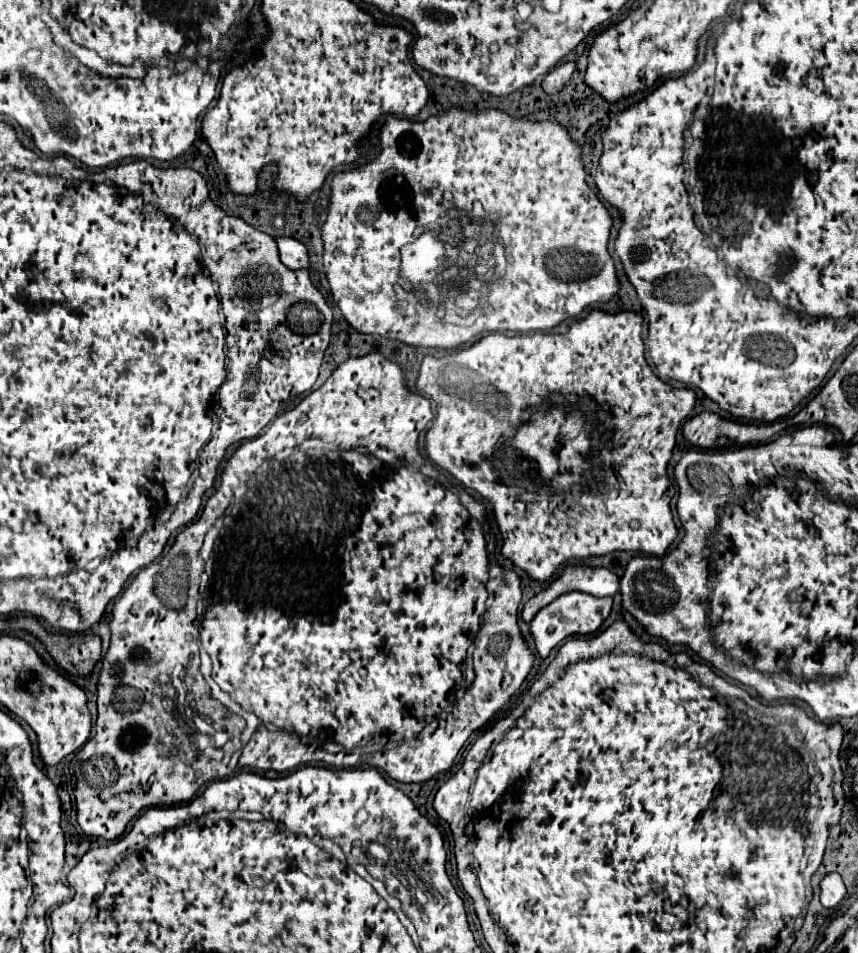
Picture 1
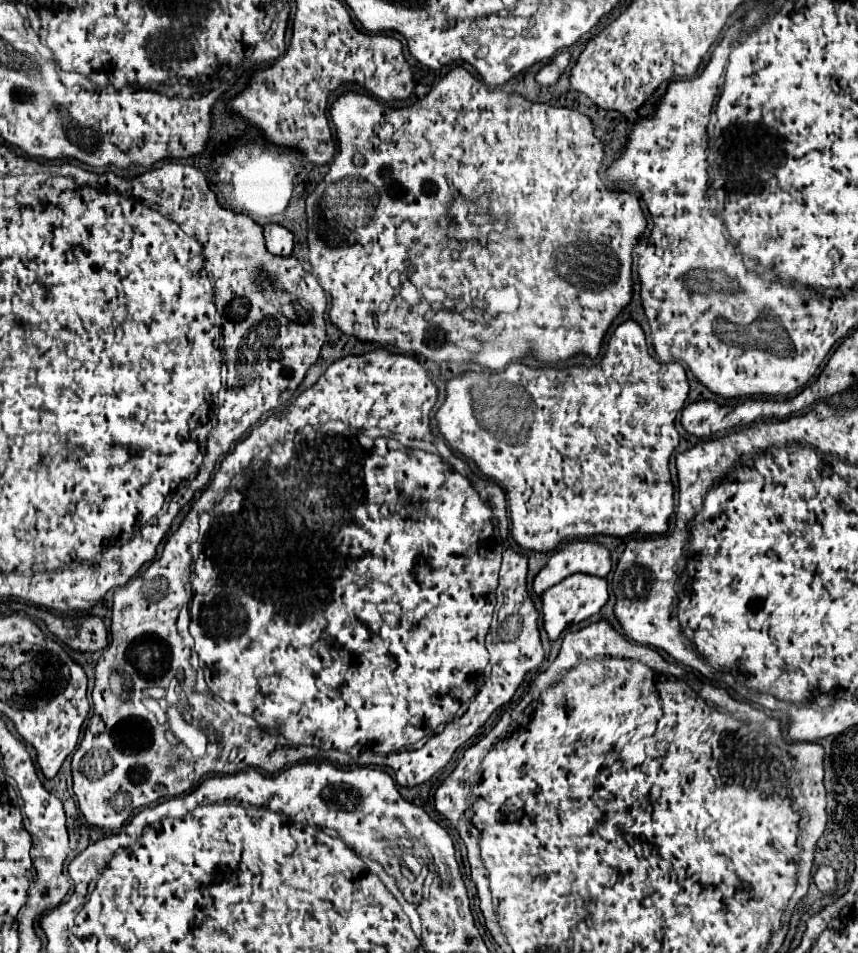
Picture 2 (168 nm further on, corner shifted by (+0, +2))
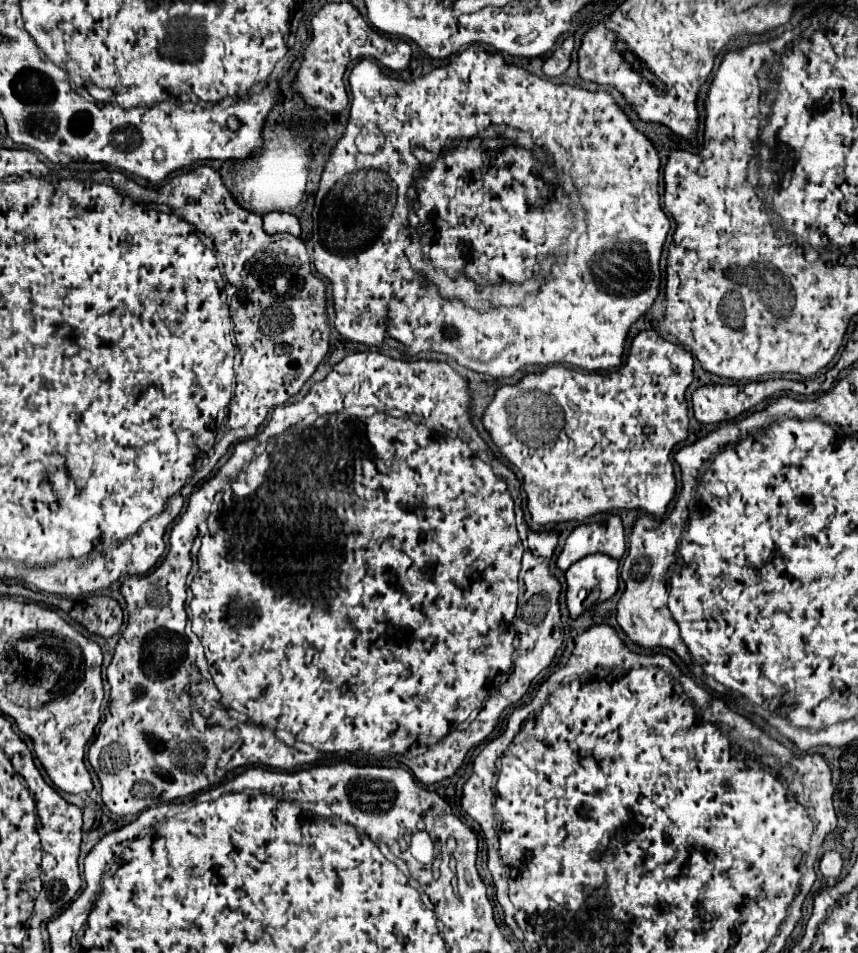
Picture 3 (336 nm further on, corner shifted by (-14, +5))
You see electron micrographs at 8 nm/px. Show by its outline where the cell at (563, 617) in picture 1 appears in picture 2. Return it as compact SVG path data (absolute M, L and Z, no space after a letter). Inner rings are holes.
M574 575L550 587L550 591L542 595L542 619L544 619L544 631L548 633L548 639L556 641L570 623L574 625L574 623L586 621L588 617L596 615L606 605L606 601L608 601L606 579L598 579L592 575Z

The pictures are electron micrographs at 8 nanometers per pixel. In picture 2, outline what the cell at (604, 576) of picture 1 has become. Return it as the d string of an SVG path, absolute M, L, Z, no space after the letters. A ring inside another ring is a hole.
M578 541L570 543L568 547L556 551L546 567L536 575L534 579L534 593L542 595L552 585L560 583L562 579L584 573L584 575L596 575L596 577L608 577L612 569L610 553L606 547L596 545L592 541Z

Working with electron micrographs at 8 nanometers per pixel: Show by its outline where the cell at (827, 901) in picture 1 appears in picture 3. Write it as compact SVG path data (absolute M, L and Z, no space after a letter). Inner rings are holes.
M836 850L824 852L820 858L820 872L824 878L838 878L842 870L842 856Z

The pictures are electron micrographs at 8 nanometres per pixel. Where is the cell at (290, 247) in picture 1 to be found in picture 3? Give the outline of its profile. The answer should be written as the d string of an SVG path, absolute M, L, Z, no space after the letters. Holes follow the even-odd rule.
M268 212L262 218L264 218L264 230L268 234L288 232L288 234L300 236L300 222L292 214L286 214L286 212Z

